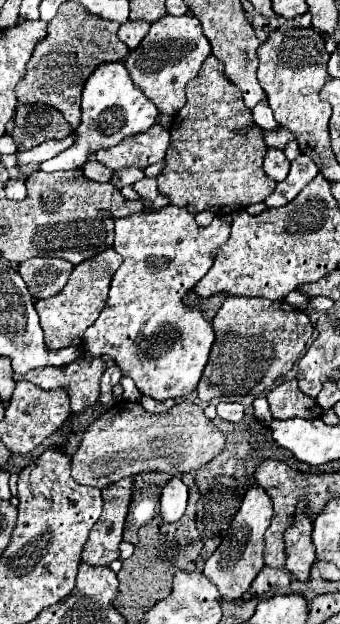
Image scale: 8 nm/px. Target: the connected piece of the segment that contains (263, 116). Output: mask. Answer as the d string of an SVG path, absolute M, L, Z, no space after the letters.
M265 100L265 104L257 104L257 108L253 108L253 118L255 118L255 124L263 130L277 130L279 128L267 100Z

